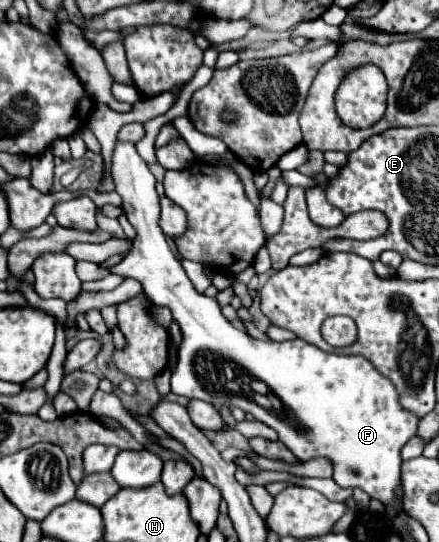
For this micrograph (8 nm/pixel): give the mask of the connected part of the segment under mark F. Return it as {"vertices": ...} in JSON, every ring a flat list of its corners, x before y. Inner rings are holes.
{"vertices":[[116,142,112,152,112,180,116,192,122,196,122,210,128,222,136,230,134,248,124,256,118,266,108,268,112,274,122,278,138,280,146,296,152,304,168,306,172,310,174,320,182,332,182,344,178,348,178,364,172,372,172,392,204,400,212,406,226,406,226,408,240,408,250,412,256,420,264,422,266,426,278,432,280,442,284,442,298,460,310,460,326,456,334,464,334,482,344,488,362,488,370,498,380,500,382,504,390,504,394,500,394,490,400,484,400,448,416,434,418,418,404,410,398,404,398,394,394,384,384,378,372,362,362,356,338,356,318,350,316,346,294,338,288,342,272,342,272,340,258,340,248,336,242,330,236,330,220,312,216,298,206,298,198,294,192,282,188,280,184,268,180,266,178,256,170,250,162,228,158,226,160,216,160,202,156,194,156,178,148,170,148,164,136,152,132,142],[256,380,264,382,268,390,256,390]]}

